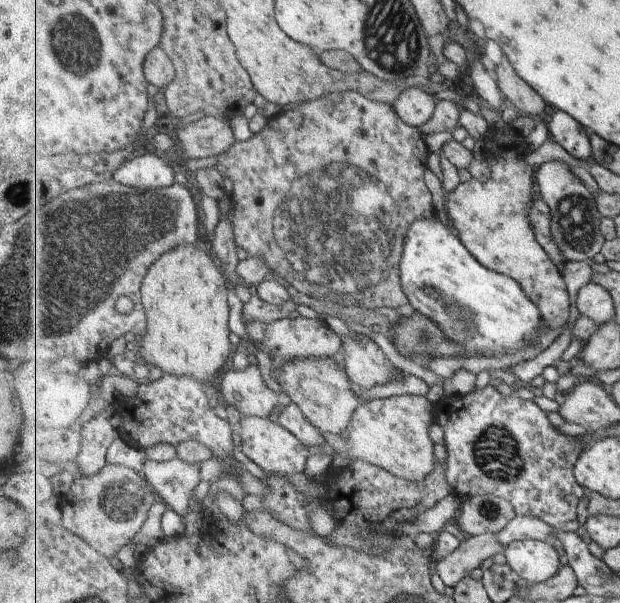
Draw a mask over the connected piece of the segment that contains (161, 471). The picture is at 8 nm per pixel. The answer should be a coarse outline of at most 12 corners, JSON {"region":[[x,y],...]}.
{"region":[[145,459],[142,472],[160,499],[185,517],[202,462]]}

